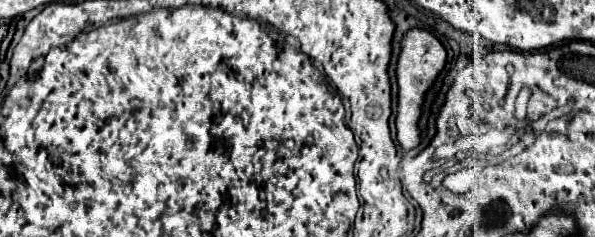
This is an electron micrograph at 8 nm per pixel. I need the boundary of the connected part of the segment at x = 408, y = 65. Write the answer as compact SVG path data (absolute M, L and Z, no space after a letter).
M408 29L400 41L400 47L402 49L396 63L396 79L398 79L398 115L396 115L398 135L396 137L402 149L410 151L420 143L420 131L418 131L420 107L424 101L424 93L430 89L438 73L444 69L446 49L434 35L430 35L424 29Z

